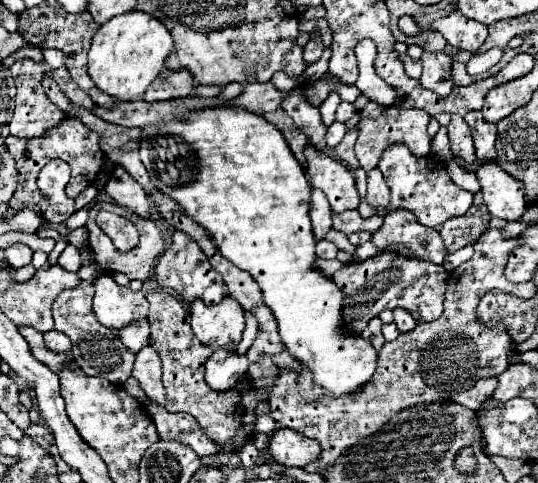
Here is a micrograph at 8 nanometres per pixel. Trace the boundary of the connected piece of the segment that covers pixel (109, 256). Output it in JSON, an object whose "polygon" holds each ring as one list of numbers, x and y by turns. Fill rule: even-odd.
{"polygon":[[133,217,133,221,139,227,139,245,123,255,117,255,113,251,95,251,95,243,91,241,89,247,95,253,95,259,101,267,101,273,109,273,109,271,119,271,125,273,129,279,139,279,139,281,147,281,153,273,155,261,159,259,159,255,165,249,165,241,161,231,157,229,157,225,153,221,145,221,141,217]]}

